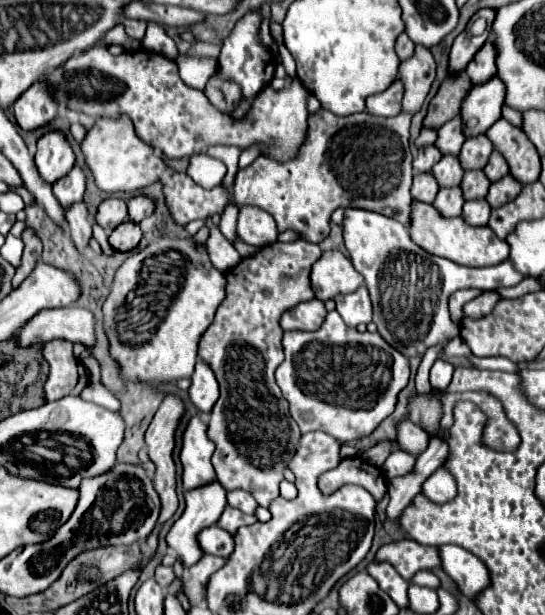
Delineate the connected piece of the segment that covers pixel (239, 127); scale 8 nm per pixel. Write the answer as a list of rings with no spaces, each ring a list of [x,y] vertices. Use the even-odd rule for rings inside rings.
[[[96,45],[80,57],[70,57],[68,63],[52,71],[46,79],[52,85],[56,101],[68,109],[92,117],[130,115],[138,137],[170,159],[204,153],[210,145],[234,145],[244,151],[260,143],[264,145],[264,157],[284,163],[298,155],[308,131],[306,99],[310,93],[298,79],[292,79],[292,83],[280,91],[264,87],[262,93],[256,95],[250,115],[242,121],[232,121],[208,101],[204,91],[188,87],[180,79],[174,61],[146,49],[124,51],[114,57],[106,47]]]

